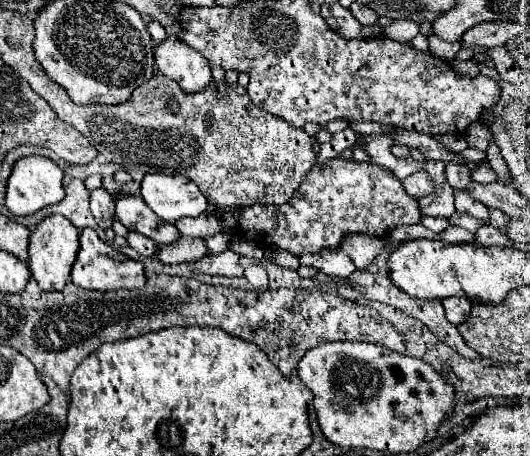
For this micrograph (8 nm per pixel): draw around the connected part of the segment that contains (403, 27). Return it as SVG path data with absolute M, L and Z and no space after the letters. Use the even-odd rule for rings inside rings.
M397 20L383 30L387 38L397 42L411 42L419 34L419 24L413 20Z

